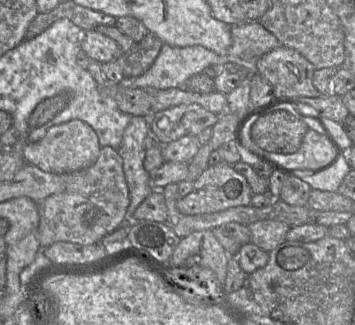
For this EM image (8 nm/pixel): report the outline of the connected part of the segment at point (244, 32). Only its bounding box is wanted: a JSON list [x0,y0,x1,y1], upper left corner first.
[227,21,280,75]

